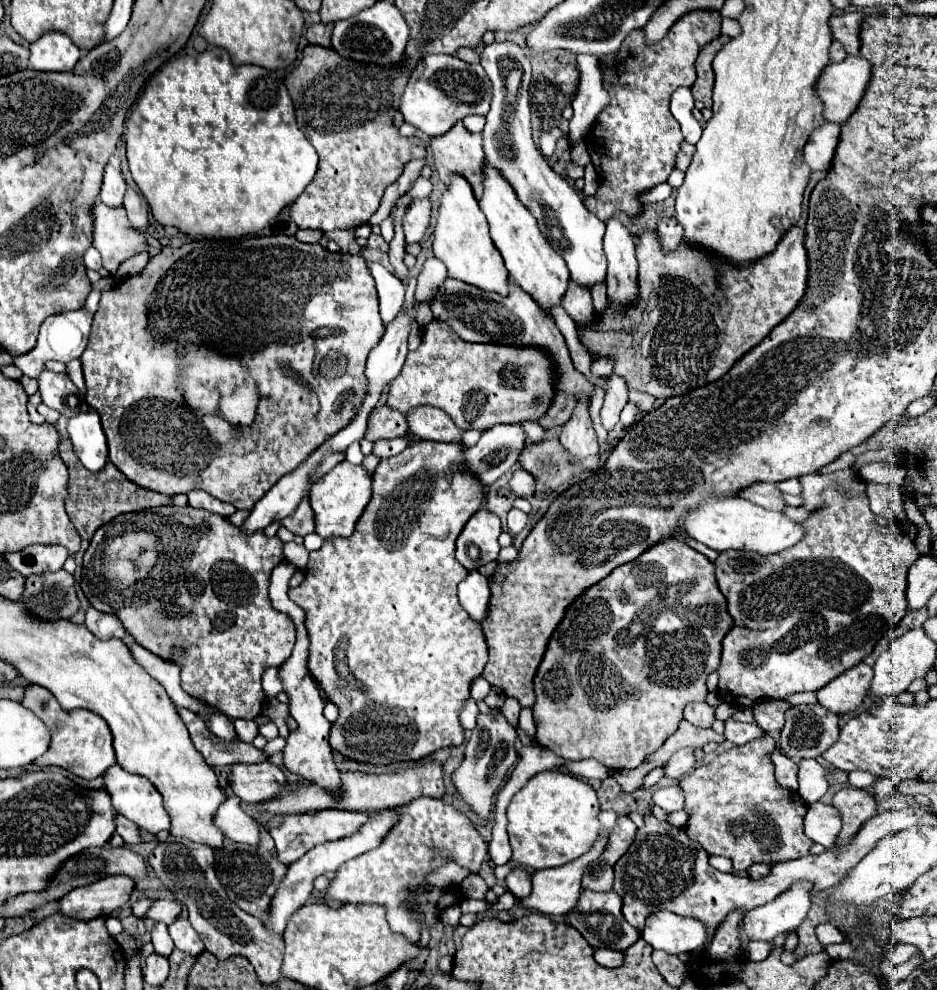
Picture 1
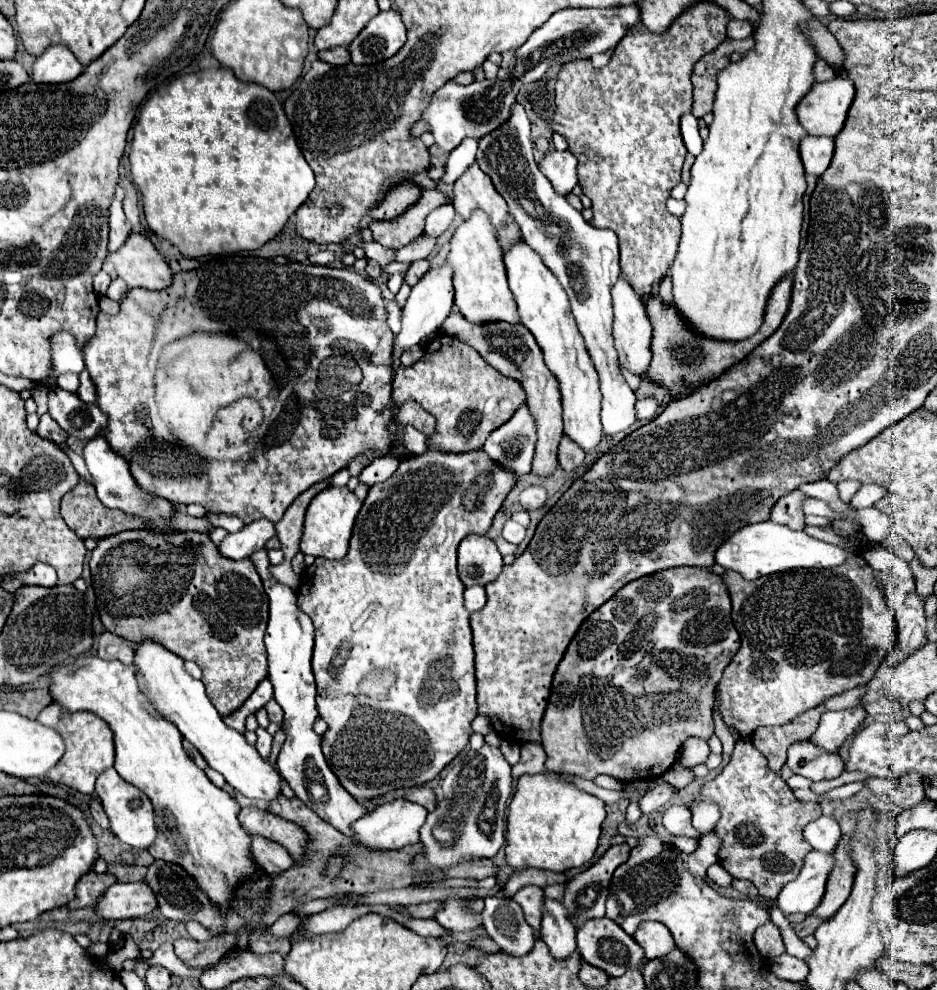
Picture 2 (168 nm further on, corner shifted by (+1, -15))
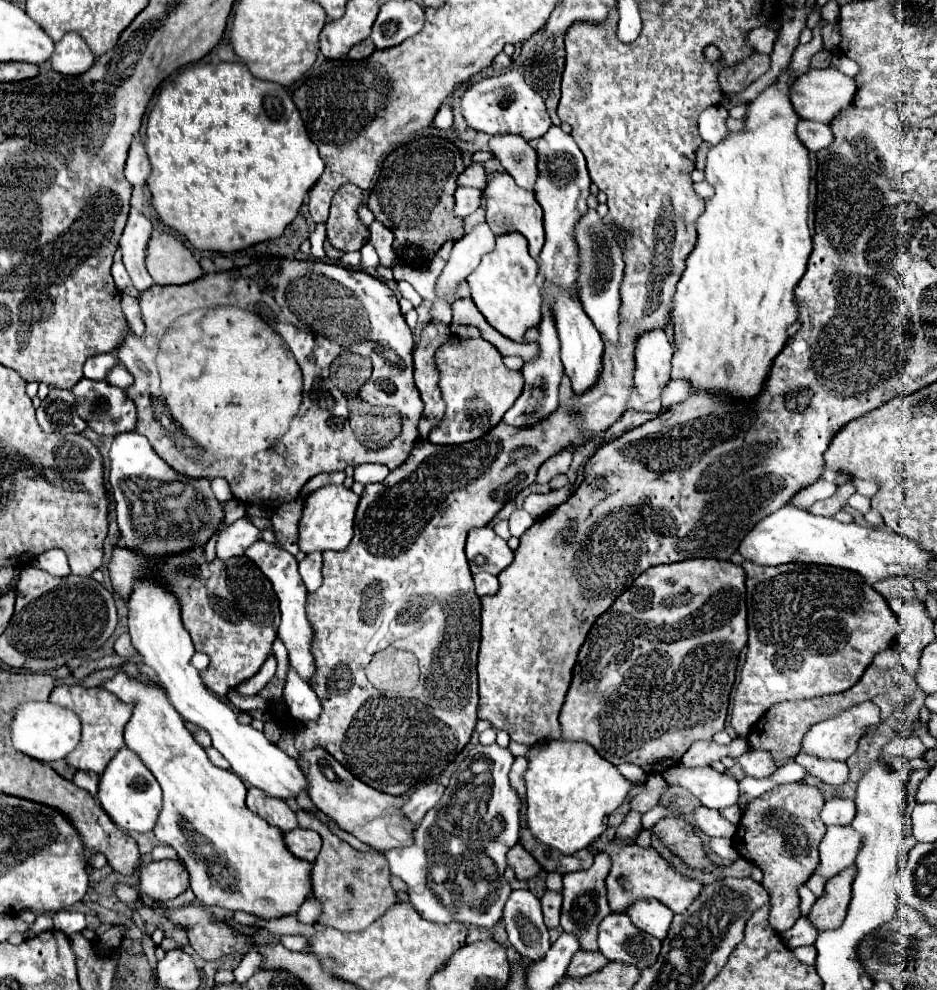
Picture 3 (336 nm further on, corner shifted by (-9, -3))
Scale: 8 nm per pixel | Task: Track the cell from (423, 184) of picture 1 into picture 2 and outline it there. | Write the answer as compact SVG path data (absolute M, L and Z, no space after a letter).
M464 138L460 146L456 146L450 152L448 164L446 164L446 172L444 176L438 180L438 184L454 182L476 158L476 150L478 150L478 140L474 138Z

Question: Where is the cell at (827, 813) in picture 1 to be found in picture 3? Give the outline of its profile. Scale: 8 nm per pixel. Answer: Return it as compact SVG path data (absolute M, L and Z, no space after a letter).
M832 798L824 804L822 812L820 812L820 818L826 826L832 826L832 824L840 824L840 826L846 826L854 820L854 814L856 814L856 804L854 800L846 800L846 798Z

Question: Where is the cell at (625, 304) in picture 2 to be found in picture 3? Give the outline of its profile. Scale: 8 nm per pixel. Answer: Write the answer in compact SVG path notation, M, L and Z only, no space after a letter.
M662 330L646 332L636 348L636 390L644 402L660 398L662 388L670 382L672 346Z

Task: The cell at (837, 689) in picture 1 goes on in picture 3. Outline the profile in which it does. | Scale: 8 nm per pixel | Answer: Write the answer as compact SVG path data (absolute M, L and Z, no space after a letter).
M862 702L854 708L848 708L846 712L842 712L836 718L830 718L826 722L814 724L802 738L802 748L800 752L816 756L816 758L824 758L824 760L840 760L844 762L846 758L850 758L856 752L858 740L864 734L866 726L878 724L880 722L880 708L874 702Z

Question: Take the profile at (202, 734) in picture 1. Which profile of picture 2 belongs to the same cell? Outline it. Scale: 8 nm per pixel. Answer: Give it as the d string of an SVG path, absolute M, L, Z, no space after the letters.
M184 740L184 750L186 750L186 754L198 764L198 768L202 768L202 770L206 770L208 768L208 764L206 764L206 760L202 758L202 754L188 742L188 740Z

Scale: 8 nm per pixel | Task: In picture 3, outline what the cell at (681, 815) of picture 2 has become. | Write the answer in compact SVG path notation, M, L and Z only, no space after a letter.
M704 806L694 812L692 824L704 830L708 836L718 836L718 838L730 838L736 832L736 826L730 824L726 818L722 818L718 810L710 810Z

